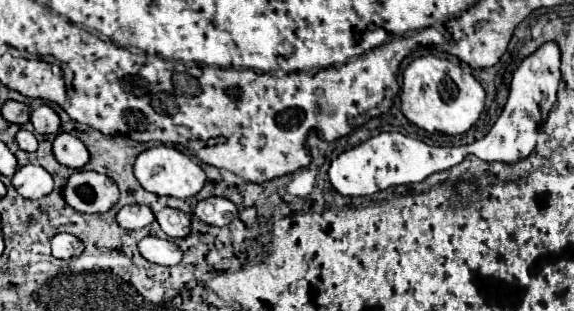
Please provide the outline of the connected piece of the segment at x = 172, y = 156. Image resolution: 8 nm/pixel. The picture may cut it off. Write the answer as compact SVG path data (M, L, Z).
M158 145L142 151L134 163L134 175L146 191L156 195L170 195L170 197L192 197L206 183L206 173L202 171L202 167L196 161L192 161L188 155L168 145Z

